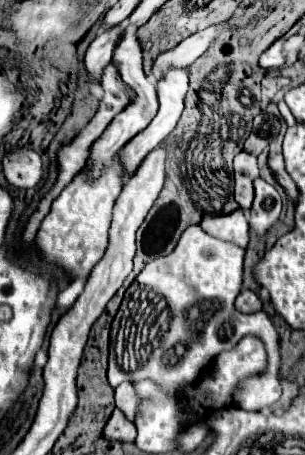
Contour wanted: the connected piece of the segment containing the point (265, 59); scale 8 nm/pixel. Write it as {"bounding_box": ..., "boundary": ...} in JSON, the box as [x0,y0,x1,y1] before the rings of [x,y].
{"bounding_box":[260,39,286,69],"boundary":[[[278,39],[278,41],[274,41],[272,45],[270,45],[270,49],[266,49],[262,55],[260,55],[260,67],[264,67],[264,69],[276,69],[276,67],[282,67],[284,65],[284,61],[286,61],[286,57],[284,57],[284,53],[282,53],[282,43],[284,43],[284,39]]]}

